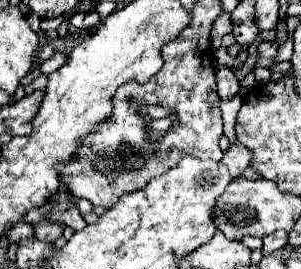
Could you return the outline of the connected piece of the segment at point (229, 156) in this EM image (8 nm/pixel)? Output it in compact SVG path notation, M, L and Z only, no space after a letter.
M239 140L235 144L229 146L229 150L225 150L223 162L227 164L231 176L241 176L241 172L249 166L251 162L251 152L247 150L247 146L241 146Z

